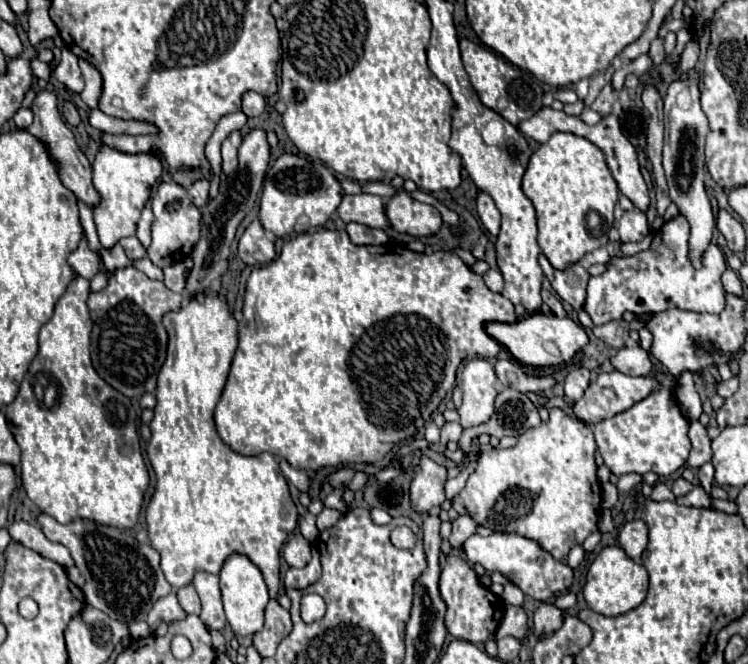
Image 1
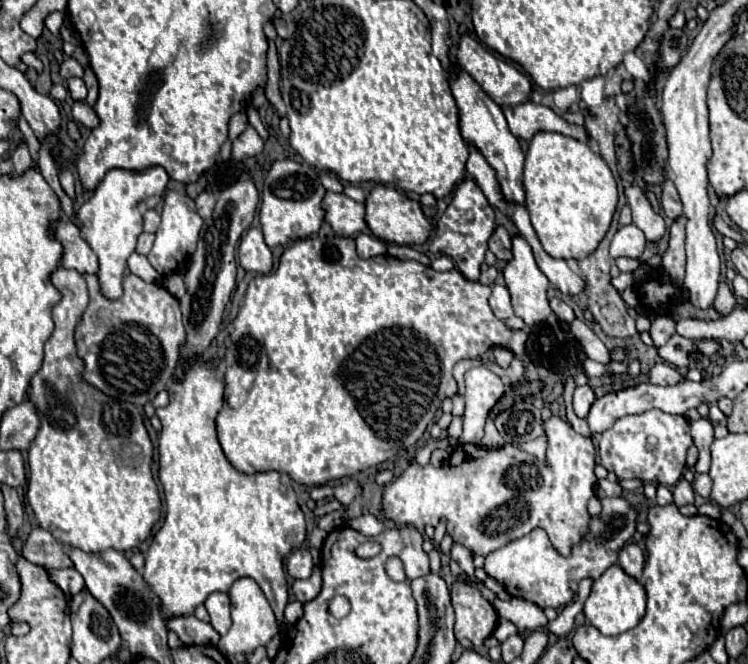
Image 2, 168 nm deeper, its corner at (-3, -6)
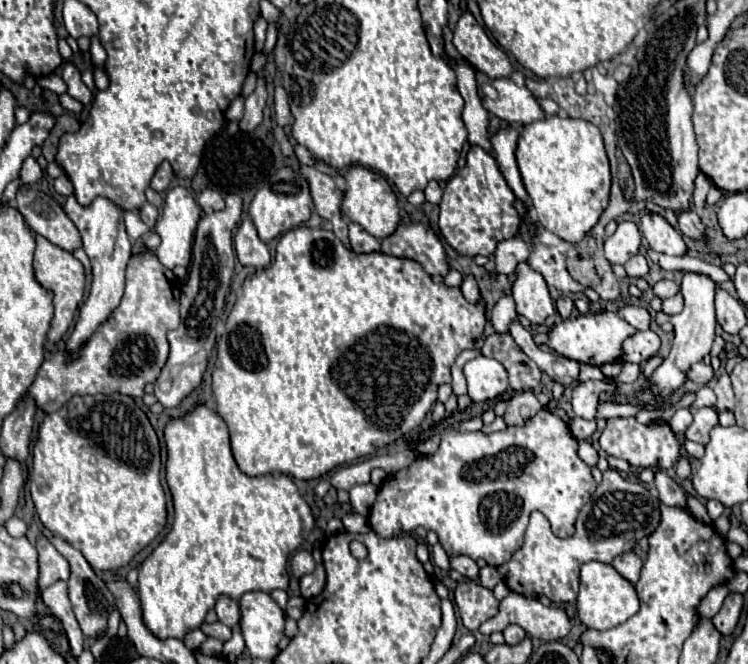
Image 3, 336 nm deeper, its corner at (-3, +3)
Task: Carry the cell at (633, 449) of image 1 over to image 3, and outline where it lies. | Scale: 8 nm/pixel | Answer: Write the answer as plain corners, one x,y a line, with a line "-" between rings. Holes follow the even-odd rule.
610,418
602,436
600,436
600,448
606,454
612,454
616,458
624,458
630,462
630,466
640,468
656,468
656,470
668,470
672,468
680,458
682,448
682,436
676,436
670,426
660,428
648,428
646,424
636,422
634,418

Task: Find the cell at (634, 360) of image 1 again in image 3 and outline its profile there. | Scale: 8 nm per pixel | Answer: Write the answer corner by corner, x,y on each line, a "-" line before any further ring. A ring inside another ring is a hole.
698,362
688,370
688,378
702,386
702,384
708,384
714,378
714,370
712,370
712,366
706,366
704,362

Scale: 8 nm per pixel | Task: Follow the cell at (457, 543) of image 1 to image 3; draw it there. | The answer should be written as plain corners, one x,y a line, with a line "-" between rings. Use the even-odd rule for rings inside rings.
456,556
456,558
450,558
450,564
452,564
452,570
458,570
464,578
468,580
478,580
478,566
472,558
468,556

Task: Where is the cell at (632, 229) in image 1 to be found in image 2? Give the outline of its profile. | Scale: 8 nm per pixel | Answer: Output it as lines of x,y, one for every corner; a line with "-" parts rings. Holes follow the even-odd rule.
624,225
616,231
610,255
616,257
642,257
642,251
646,249
646,237
636,225

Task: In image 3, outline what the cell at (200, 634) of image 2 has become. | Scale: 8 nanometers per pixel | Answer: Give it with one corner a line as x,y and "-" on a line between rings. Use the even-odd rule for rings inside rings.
222,622
202,624
202,630
204,630
208,636
212,636
212,638
216,638
216,640
220,640
220,642
226,642
226,640
232,638
232,630
230,630
226,624
222,624

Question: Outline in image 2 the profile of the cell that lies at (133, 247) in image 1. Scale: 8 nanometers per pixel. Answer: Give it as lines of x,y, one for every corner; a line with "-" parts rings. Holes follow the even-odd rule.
142,233
142,235
138,237
136,253
140,253
140,255
148,255
150,249
152,249
152,243
154,243
154,235
152,235
152,233

